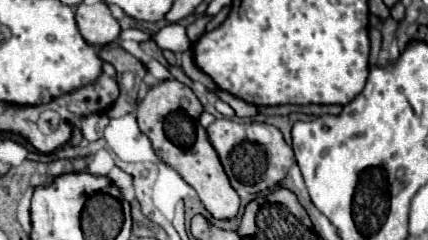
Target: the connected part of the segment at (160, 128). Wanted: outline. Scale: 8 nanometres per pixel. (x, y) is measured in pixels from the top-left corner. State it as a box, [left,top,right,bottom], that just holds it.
[137,79,239,219]

